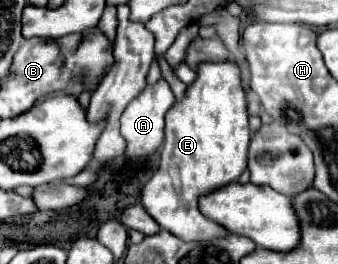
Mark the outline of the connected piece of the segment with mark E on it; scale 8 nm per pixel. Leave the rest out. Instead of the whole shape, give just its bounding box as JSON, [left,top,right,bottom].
[141,59,249,241]

